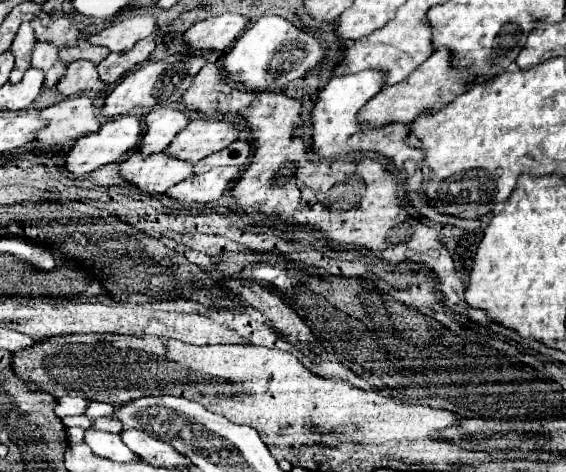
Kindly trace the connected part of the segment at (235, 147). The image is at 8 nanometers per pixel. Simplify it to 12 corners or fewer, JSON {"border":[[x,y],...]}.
{"border":[[248,141],[226,149],[194,165],[194,175],[218,165],[244,167],[250,159]]}

